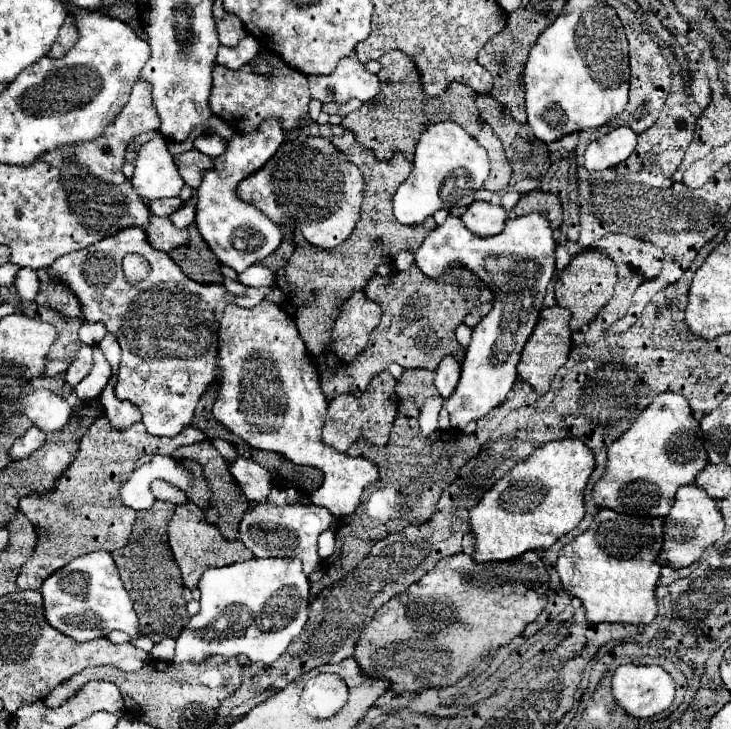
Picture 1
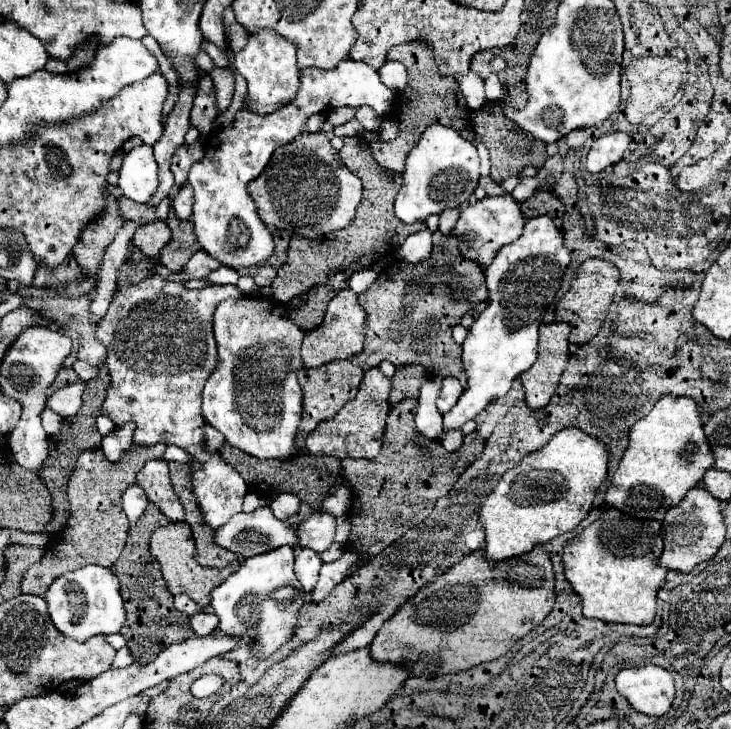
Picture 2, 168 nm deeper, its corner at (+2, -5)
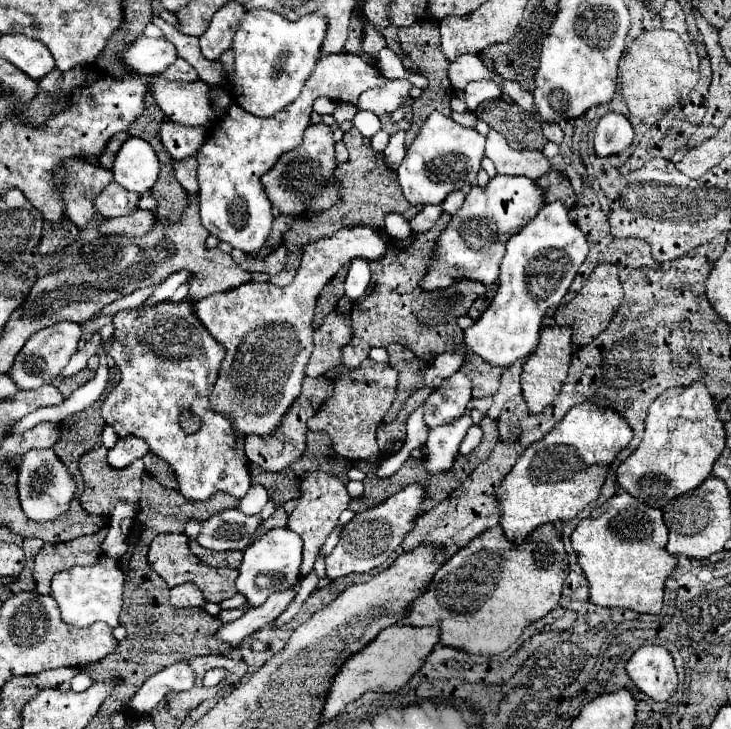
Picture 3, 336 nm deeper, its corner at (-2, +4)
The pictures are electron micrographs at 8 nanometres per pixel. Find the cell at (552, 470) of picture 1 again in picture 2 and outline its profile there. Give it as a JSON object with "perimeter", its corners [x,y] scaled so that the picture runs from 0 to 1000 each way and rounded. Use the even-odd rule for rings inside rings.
{"perimeter":[[[780,584],[739,617],[720,623],[709,639],[692,645],[657,702],[657,716],[665,724],[665,765],[684,771],[711,763],[733,746],[785,727],[813,694],[818,667],[832,650],[832,628],[824,604]]]}

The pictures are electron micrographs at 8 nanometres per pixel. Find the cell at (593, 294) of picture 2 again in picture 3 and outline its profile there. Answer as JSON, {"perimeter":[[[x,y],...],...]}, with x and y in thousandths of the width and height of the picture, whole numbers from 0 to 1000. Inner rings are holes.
{"perimeter":[[[821,361],[818,366],[813,366],[807,380],[802,383],[796,399],[788,402],[788,407],[780,416],[761,424],[761,429],[758,429],[761,446],[780,446],[782,449],[782,468],[793,476],[804,473],[815,460],[821,460],[832,449],[851,407],[854,407],[854,402],[851,402],[851,391],[845,383],[845,364]]]}

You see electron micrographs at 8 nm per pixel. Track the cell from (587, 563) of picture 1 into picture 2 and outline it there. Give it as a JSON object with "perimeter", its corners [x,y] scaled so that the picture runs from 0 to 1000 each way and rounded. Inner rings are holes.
{"perimeter":[[[832,697],[832,700],[826,700],[826,705],[818,713],[813,713],[804,724],[799,724],[788,738],[782,738],[782,741],[774,743],[769,765],[772,765],[774,796],[782,801],[785,812],[793,818],[802,848],[815,848],[815,850],[824,850],[824,853],[848,853],[848,856],[884,859],[884,856],[892,856],[892,850],[895,850],[895,842],[897,842],[897,812],[900,812],[900,807],[908,798],[911,785],[914,785],[914,779],[908,779],[908,776],[900,774],[903,760],[906,760],[906,733],[903,733],[903,716],[900,713],[873,713],[873,711],[865,711],[865,708],[859,708],[859,705],[854,705],[854,702],[843,700],[843,697]]]}

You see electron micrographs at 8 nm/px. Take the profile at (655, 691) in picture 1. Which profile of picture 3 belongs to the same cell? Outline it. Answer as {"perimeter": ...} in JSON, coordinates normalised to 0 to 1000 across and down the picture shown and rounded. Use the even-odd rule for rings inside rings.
{"perimeter":[[[900,885],[876,888],[856,909],[856,923],[867,940],[895,962],[911,962],[927,940],[922,904],[911,888]]]}

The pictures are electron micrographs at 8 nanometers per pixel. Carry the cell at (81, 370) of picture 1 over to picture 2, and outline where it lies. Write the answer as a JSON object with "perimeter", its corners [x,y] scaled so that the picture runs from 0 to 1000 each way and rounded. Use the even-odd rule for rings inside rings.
{"perimeter":[[[107,521],[98,529],[77,535],[63,549],[63,560],[77,565],[85,573],[93,573],[93,571],[98,571],[98,568],[104,568],[109,562],[109,557],[112,557],[112,538],[115,538],[115,524]]]}

